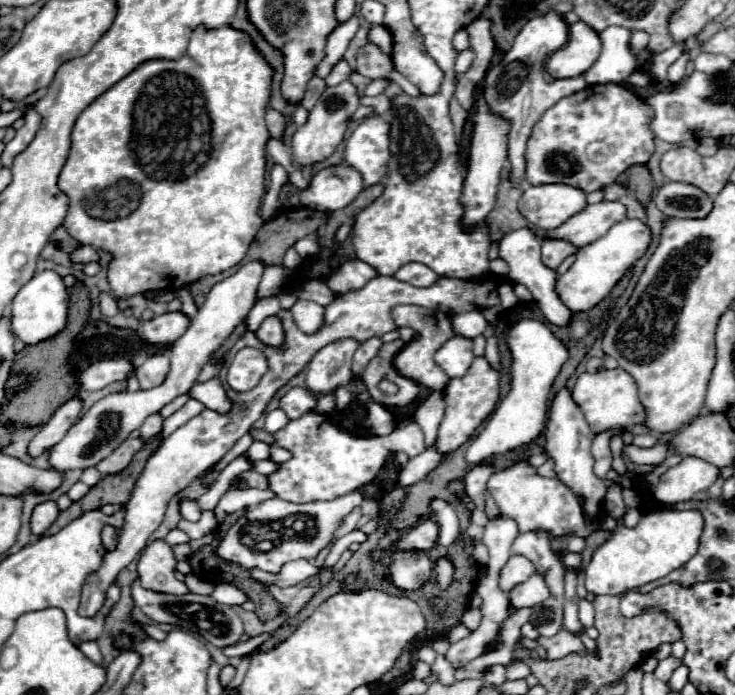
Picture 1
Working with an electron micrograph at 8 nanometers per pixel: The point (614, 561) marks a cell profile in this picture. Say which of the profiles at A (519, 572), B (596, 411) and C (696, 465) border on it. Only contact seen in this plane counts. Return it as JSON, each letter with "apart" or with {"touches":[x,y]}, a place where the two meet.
{"A":"apart","B":"apart","C":{"touches":[665,505]}}

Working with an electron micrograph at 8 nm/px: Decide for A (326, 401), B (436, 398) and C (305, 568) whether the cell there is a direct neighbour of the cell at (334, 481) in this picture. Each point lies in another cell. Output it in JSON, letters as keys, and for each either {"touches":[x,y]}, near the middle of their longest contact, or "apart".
{"A":{"touches":[320,413]},"B":{"touches":[422,431]},"C":"apart"}

